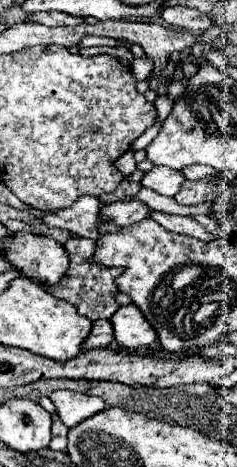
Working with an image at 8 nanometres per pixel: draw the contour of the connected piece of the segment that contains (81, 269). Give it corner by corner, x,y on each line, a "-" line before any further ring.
70,238
66,244
64,244
66,252
70,254
70,270
68,270
68,276
52,286
52,290
48,290
50,294
54,294
56,298
62,298
66,302
70,302
72,306
78,308
78,312
86,318
90,318
92,322
94,320
108,320
116,310
118,310
118,304
114,300
114,294
118,292
116,288
116,276
120,276
120,268
100,268
98,264
92,264
88,262
88,258
94,254
94,248
96,248
96,242
94,240
88,240
88,238

